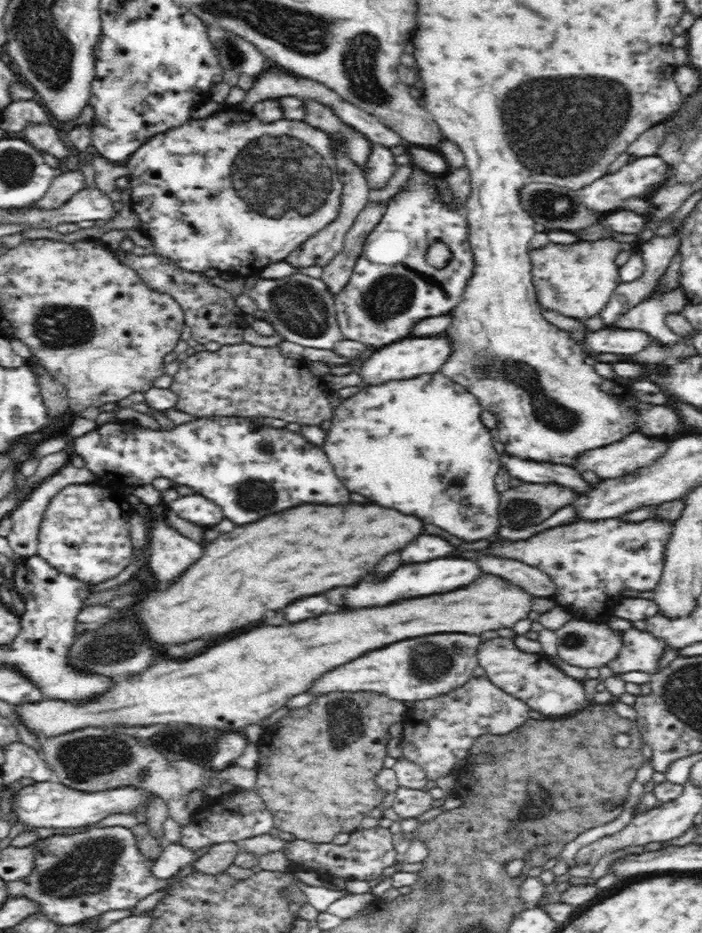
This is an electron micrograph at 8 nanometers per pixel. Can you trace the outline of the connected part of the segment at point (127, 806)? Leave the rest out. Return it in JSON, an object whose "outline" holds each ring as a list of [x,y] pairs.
{"outline":[[[55,779],[22,786],[11,798],[10,812],[15,814],[18,822],[32,828],[80,828],[87,827],[106,818],[108,814],[120,812],[131,814],[141,810],[154,794],[148,790],[126,785],[116,789],[106,789],[102,792],[79,792],[78,789],[67,788]]]}

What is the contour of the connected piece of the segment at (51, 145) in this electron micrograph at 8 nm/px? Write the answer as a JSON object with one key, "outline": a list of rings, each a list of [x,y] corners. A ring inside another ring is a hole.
{"outline":[[[33,124],[25,128],[21,137],[39,151],[51,154],[64,164],[70,154],[64,142],[58,137],[56,130],[50,124]]]}

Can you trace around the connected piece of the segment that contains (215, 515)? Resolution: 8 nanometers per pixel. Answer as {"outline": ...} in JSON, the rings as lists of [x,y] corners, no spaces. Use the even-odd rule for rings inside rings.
{"outline":[[[200,494],[178,497],[169,506],[180,518],[200,526],[214,526],[224,518],[222,509]]]}

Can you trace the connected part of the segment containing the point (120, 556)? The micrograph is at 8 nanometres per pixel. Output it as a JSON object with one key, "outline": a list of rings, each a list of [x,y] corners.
{"outline":[[[94,483],[68,485],[53,496],[48,503],[39,529],[37,556],[43,558],[56,570],[85,582],[85,584],[88,584],[90,580],[93,584],[112,580],[135,560],[133,553],[135,549],[131,542],[130,532],[130,528],[132,528],[130,518],[135,513],[132,504],[122,500],[122,496],[116,498],[116,492],[110,494],[110,490],[108,490],[108,494],[98,496],[98,486]]]}

